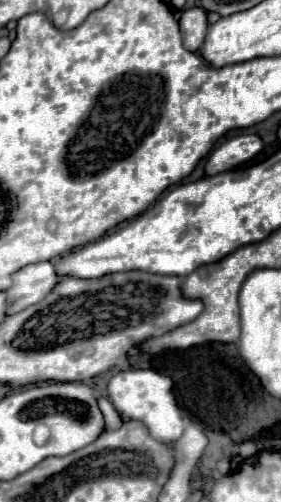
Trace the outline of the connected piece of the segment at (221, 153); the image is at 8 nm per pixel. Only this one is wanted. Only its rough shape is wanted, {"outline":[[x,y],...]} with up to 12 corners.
{"outline":[[235,135],[207,159],[217,175],[251,161],[263,149],[259,135]]}

